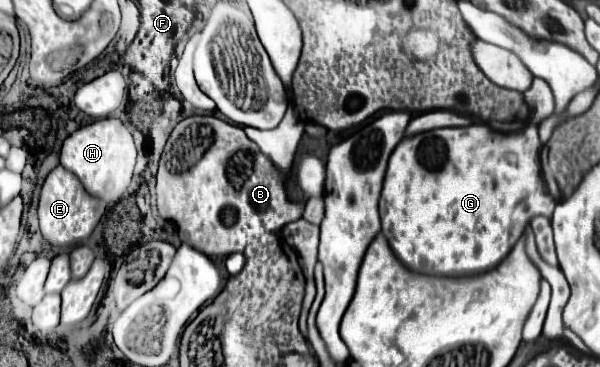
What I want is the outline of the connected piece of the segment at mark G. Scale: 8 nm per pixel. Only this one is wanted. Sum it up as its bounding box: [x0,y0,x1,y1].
[379,123,557,277]

